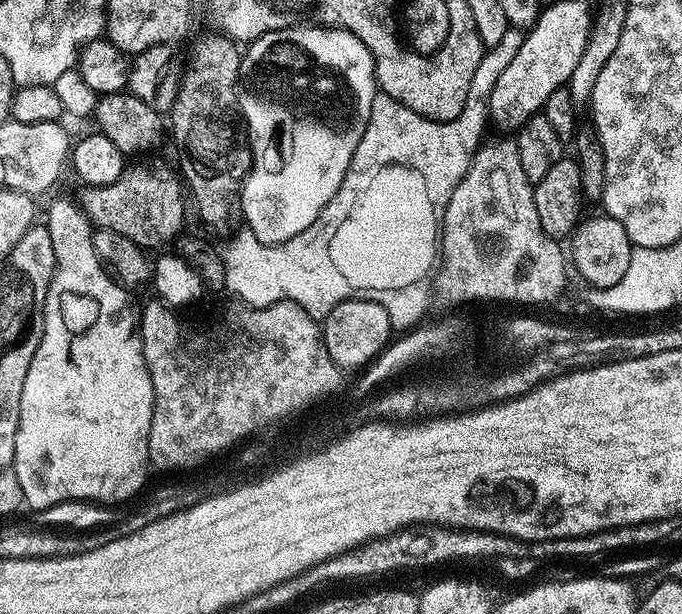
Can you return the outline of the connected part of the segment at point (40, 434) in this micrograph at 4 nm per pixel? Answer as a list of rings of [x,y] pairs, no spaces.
[[[75,199],[54,201],[48,208],[46,227],[48,240],[54,246],[56,269],[44,303],[42,342],[38,342],[38,350],[30,362],[30,370],[26,370],[26,383],[22,385],[22,406],[18,418],[18,434],[14,442],[14,470],[18,474],[18,486],[23,503],[29,504],[32,510],[54,507],[55,504],[66,503],[68,500],[99,502],[104,506],[112,506],[116,504],[115,500],[130,499],[143,486],[144,479],[147,478],[148,472],[150,473],[148,439],[154,414],[154,386],[152,375],[146,366],[138,327],[138,304],[136,308],[135,302],[132,301],[133,293],[113,279],[104,261],[94,250],[94,225]]]

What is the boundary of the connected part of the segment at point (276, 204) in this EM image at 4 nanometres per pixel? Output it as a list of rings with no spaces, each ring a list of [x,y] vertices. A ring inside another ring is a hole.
[[[301,26],[298,28],[283,28],[262,34],[258,39],[247,45],[240,61],[240,82],[238,85],[238,103],[240,114],[246,130],[254,130],[258,136],[250,145],[252,150],[252,168],[244,177],[244,183],[240,189],[240,201],[244,207],[244,224],[247,231],[252,232],[263,244],[281,244],[306,230],[316,221],[318,214],[338,194],[338,186],[346,178],[346,170],[354,158],[354,150],[358,150],[358,142],[362,142],[362,134],[366,134],[366,126],[370,122],[370,106],[374,102],[378,91],[376,82],[376,63],[370,54],[370,50],[354,34],[350,34],[345,28],[326,28],[323,26]]]

